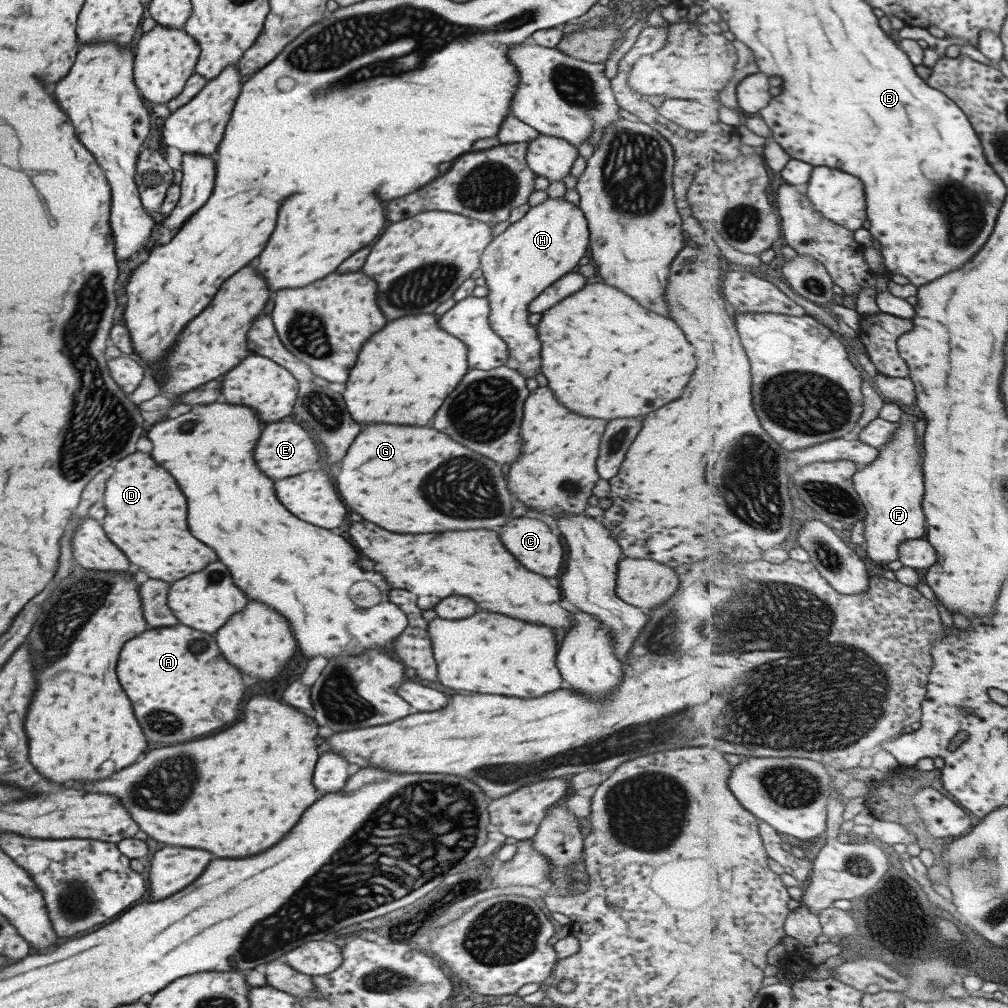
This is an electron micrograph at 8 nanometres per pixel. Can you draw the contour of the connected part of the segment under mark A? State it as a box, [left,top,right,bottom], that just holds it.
[117,626,245,744]

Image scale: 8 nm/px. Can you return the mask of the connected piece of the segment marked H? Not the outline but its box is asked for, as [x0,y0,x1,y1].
[479,198,588,379]

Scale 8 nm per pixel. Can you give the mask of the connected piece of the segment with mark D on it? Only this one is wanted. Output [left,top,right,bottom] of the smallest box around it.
[103,452,217,582]

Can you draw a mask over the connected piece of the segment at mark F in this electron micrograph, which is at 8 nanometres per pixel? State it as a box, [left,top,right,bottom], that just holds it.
[854,421,928,565]

